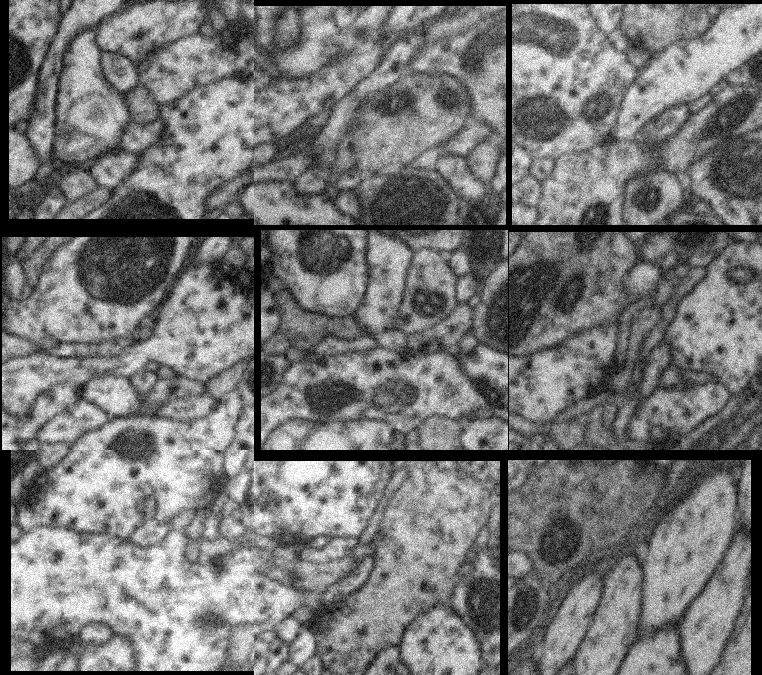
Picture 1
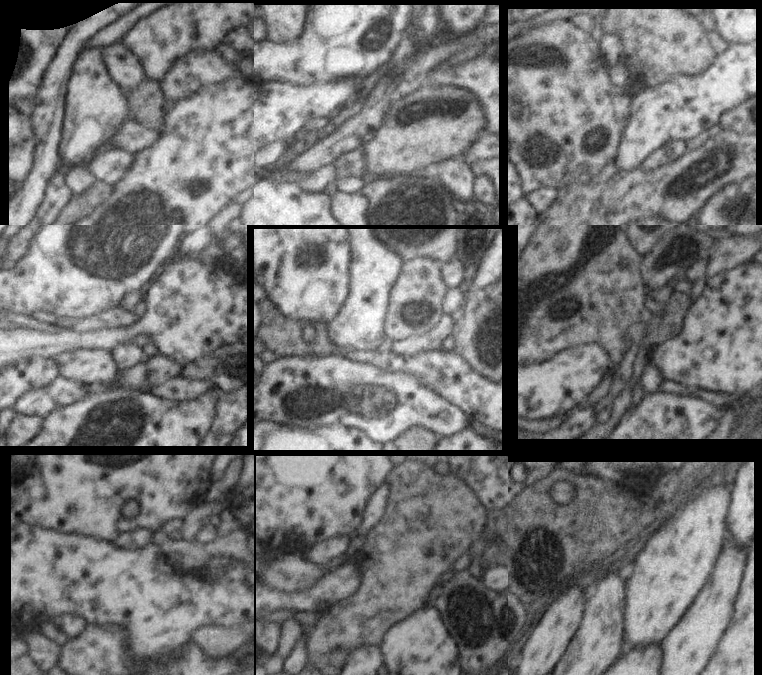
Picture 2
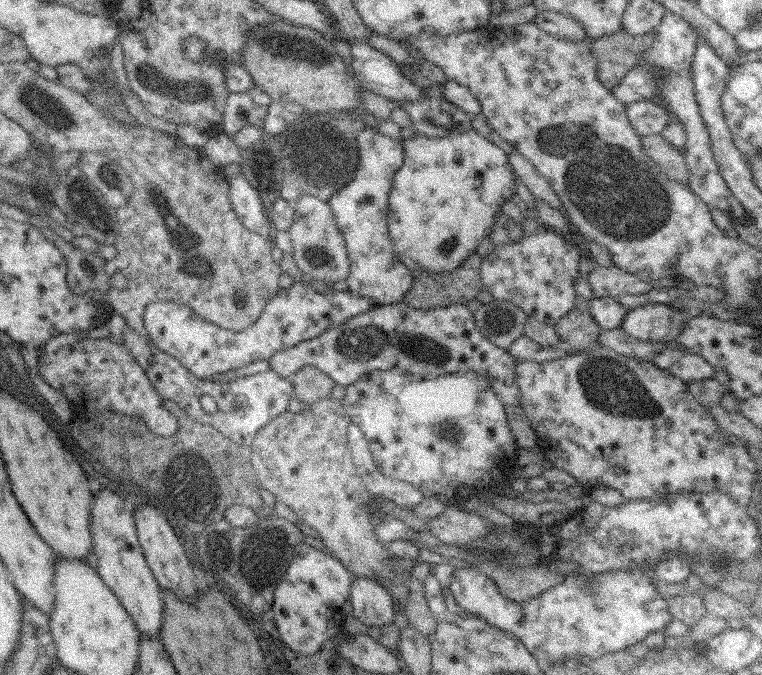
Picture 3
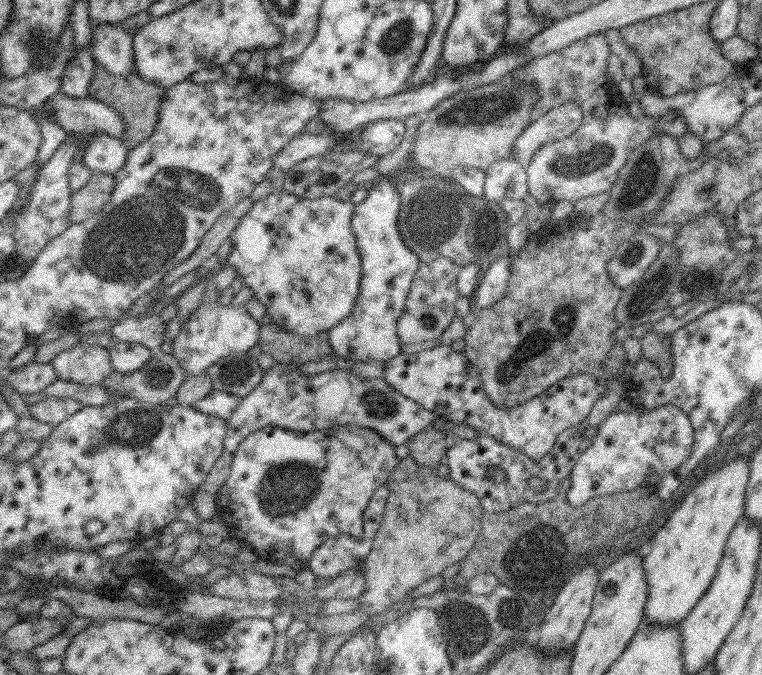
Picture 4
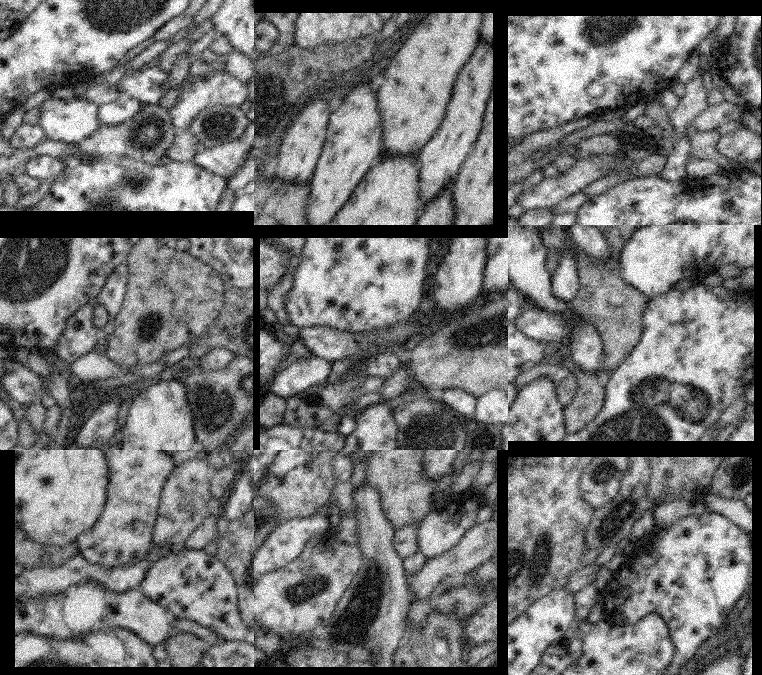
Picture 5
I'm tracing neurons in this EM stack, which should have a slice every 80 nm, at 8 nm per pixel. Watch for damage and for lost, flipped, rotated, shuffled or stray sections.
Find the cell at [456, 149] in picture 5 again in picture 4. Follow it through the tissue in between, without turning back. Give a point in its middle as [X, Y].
[712, 621]

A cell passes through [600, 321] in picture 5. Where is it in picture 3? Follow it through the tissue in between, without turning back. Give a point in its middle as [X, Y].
[614, 56]

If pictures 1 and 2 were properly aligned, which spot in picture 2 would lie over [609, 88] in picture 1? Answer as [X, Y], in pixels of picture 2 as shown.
[611, 119]

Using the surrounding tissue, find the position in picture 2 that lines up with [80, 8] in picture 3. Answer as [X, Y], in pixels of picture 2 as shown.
[662, 78]

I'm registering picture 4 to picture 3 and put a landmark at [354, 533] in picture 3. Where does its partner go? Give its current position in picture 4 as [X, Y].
[377, 595]

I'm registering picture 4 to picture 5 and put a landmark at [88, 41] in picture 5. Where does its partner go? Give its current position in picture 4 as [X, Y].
[96, 284]

